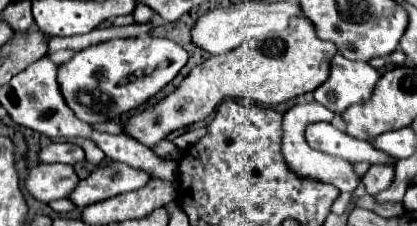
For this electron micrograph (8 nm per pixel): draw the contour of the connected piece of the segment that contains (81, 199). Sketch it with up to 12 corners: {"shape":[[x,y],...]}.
{"shape":[[115,164],[115,172],[95,168],[71,192],[71,200],[89,204],[133,192],[149,174]]}

